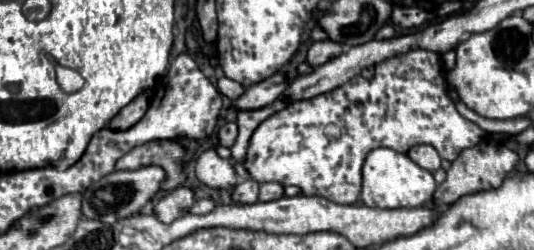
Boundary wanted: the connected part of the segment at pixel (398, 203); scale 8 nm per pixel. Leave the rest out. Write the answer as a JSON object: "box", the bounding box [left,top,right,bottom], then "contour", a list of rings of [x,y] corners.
{"box":[362,148,436,208],"contour":[[[376,148],[362,166],[362,202],[374,208],[416,208],[432,200],[436,182],[428,170],[422,170],[406,154],[390,148]]]}

